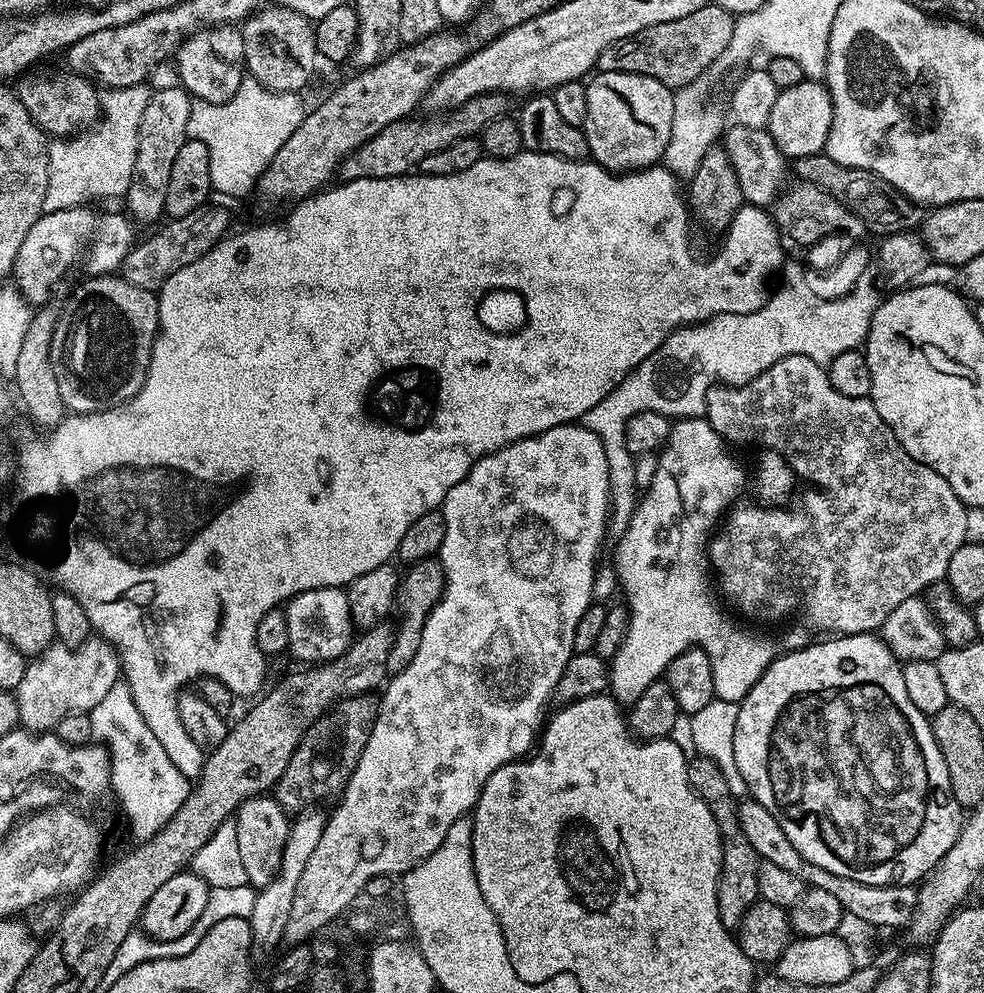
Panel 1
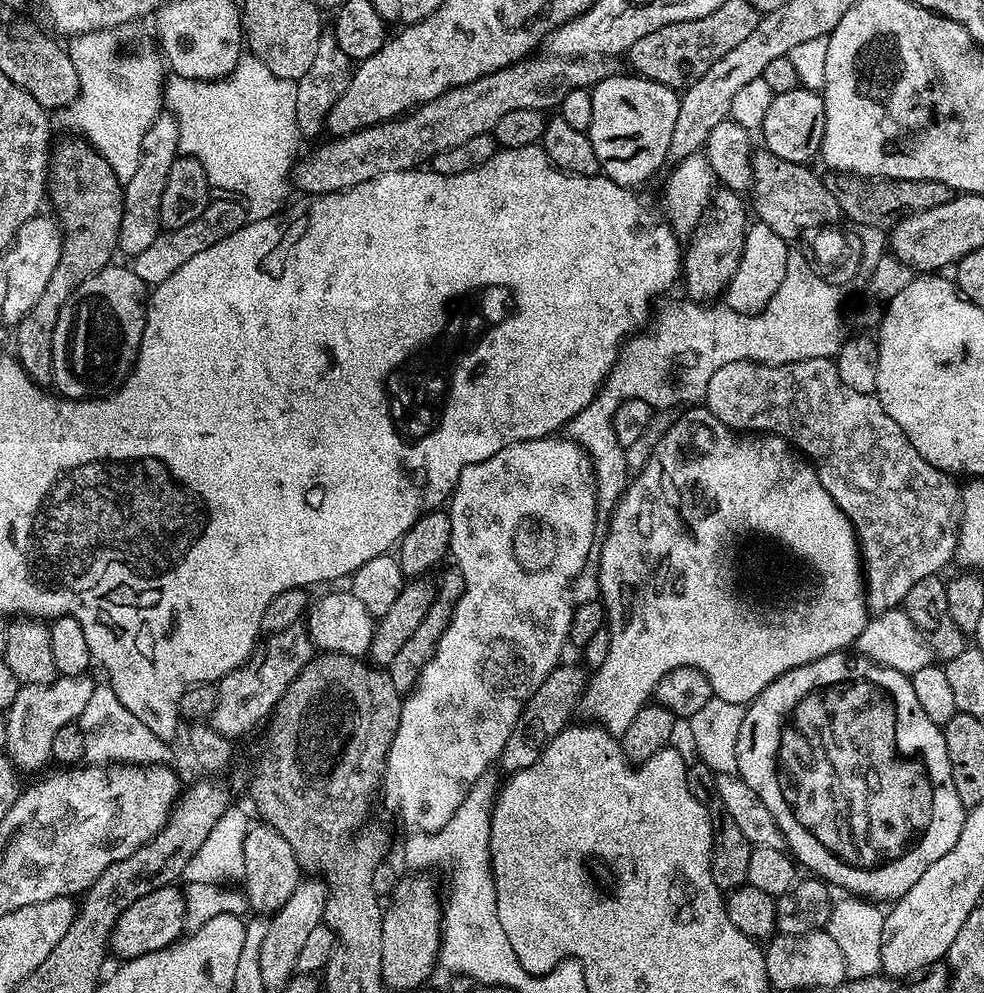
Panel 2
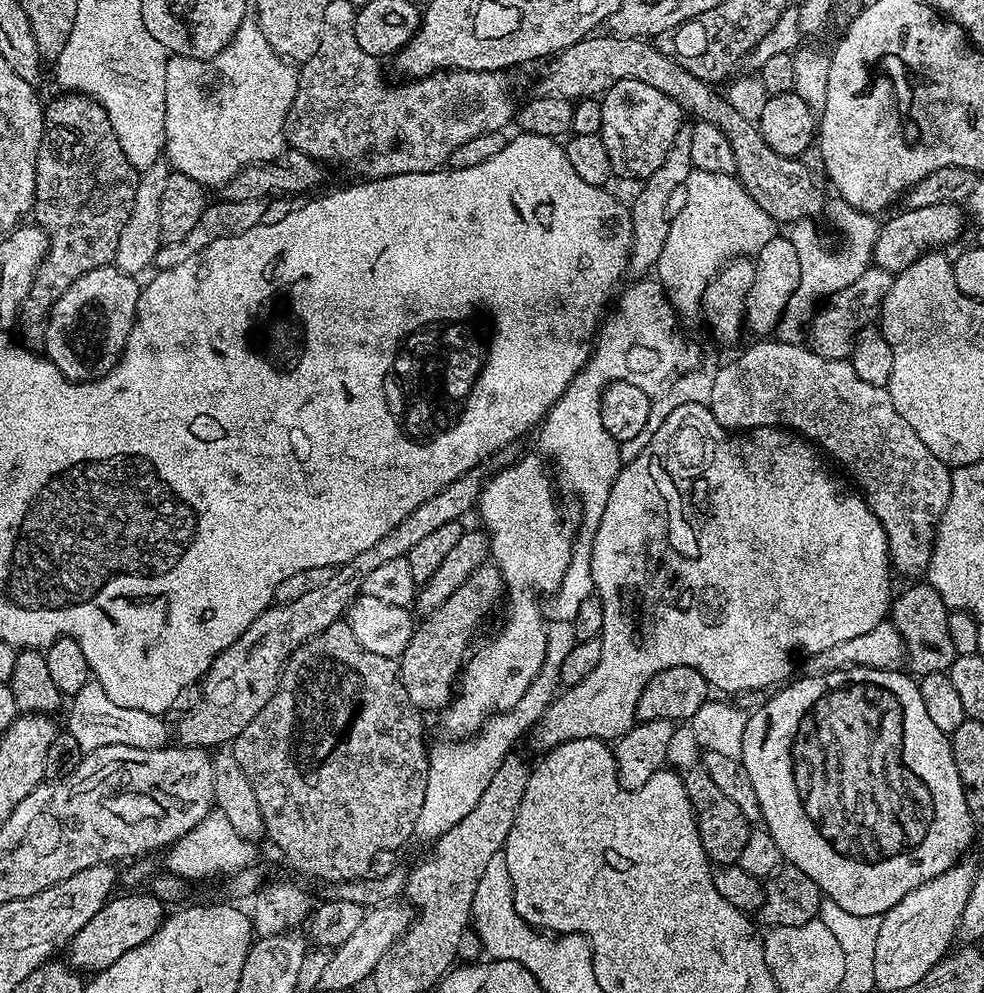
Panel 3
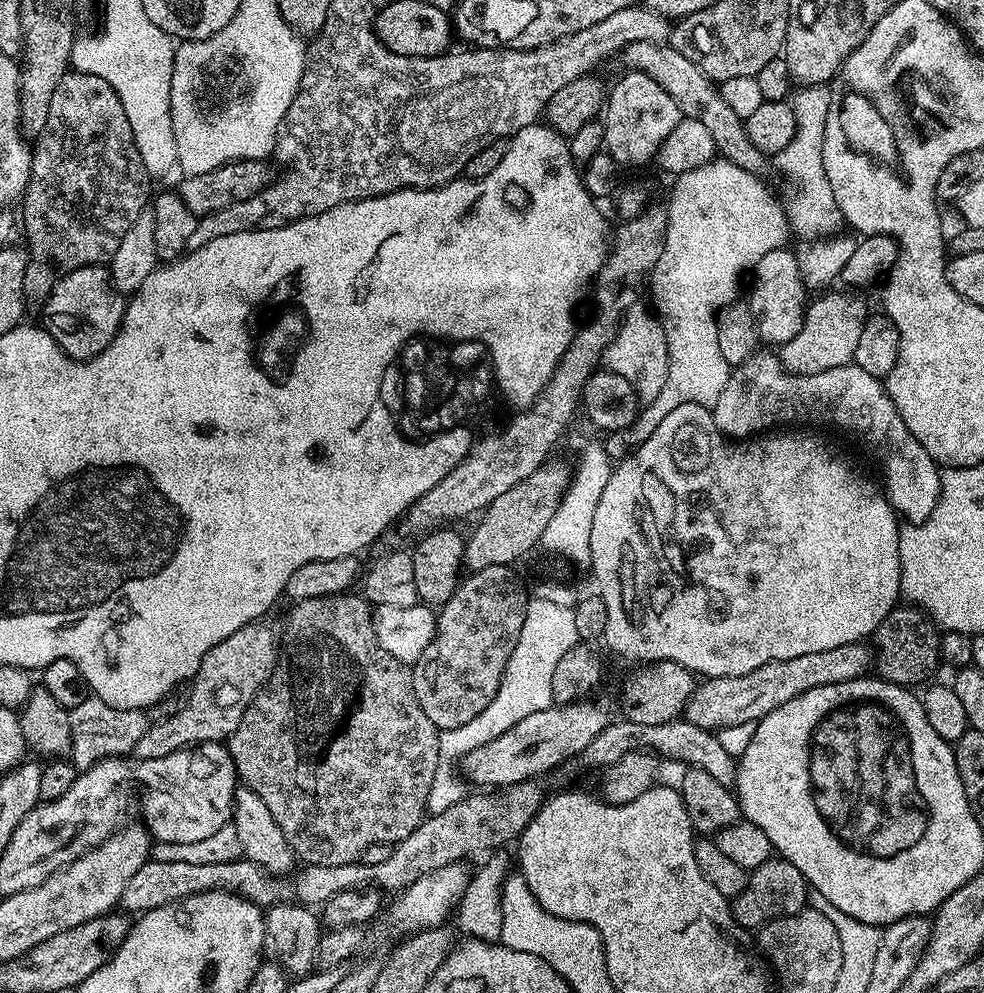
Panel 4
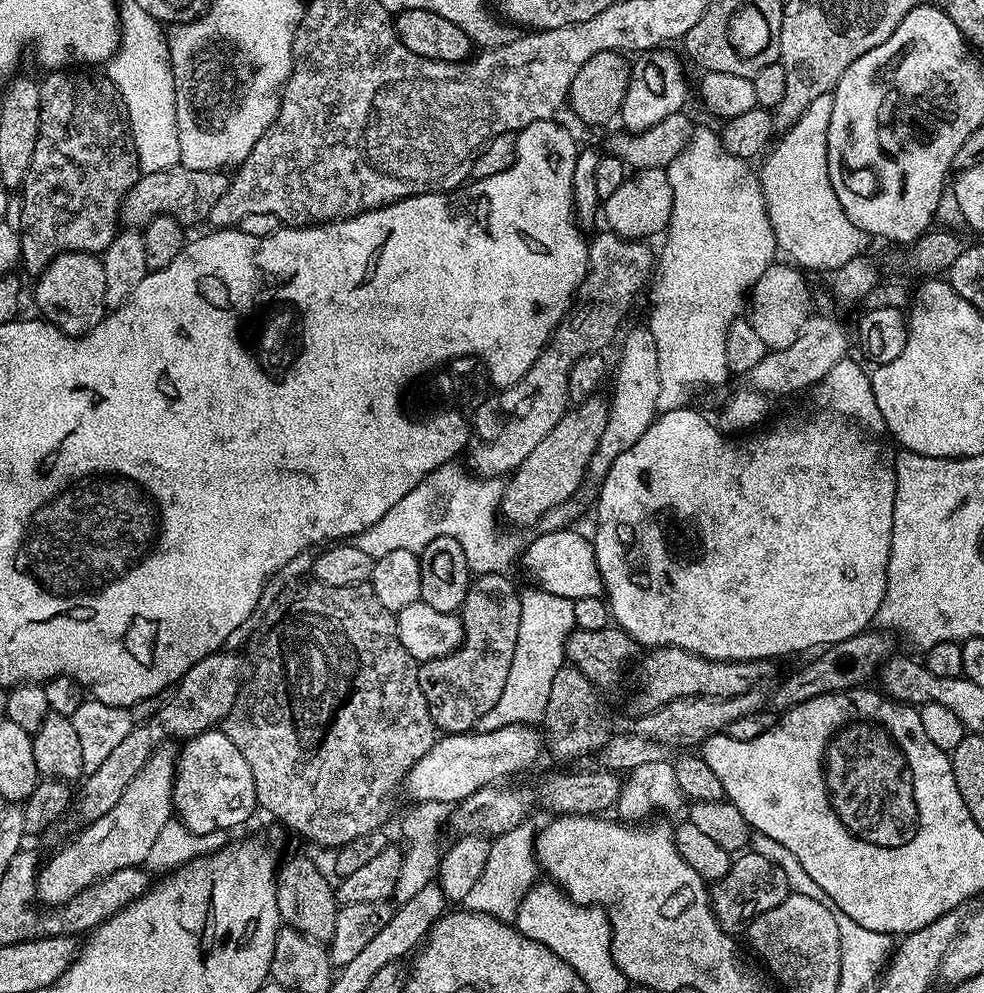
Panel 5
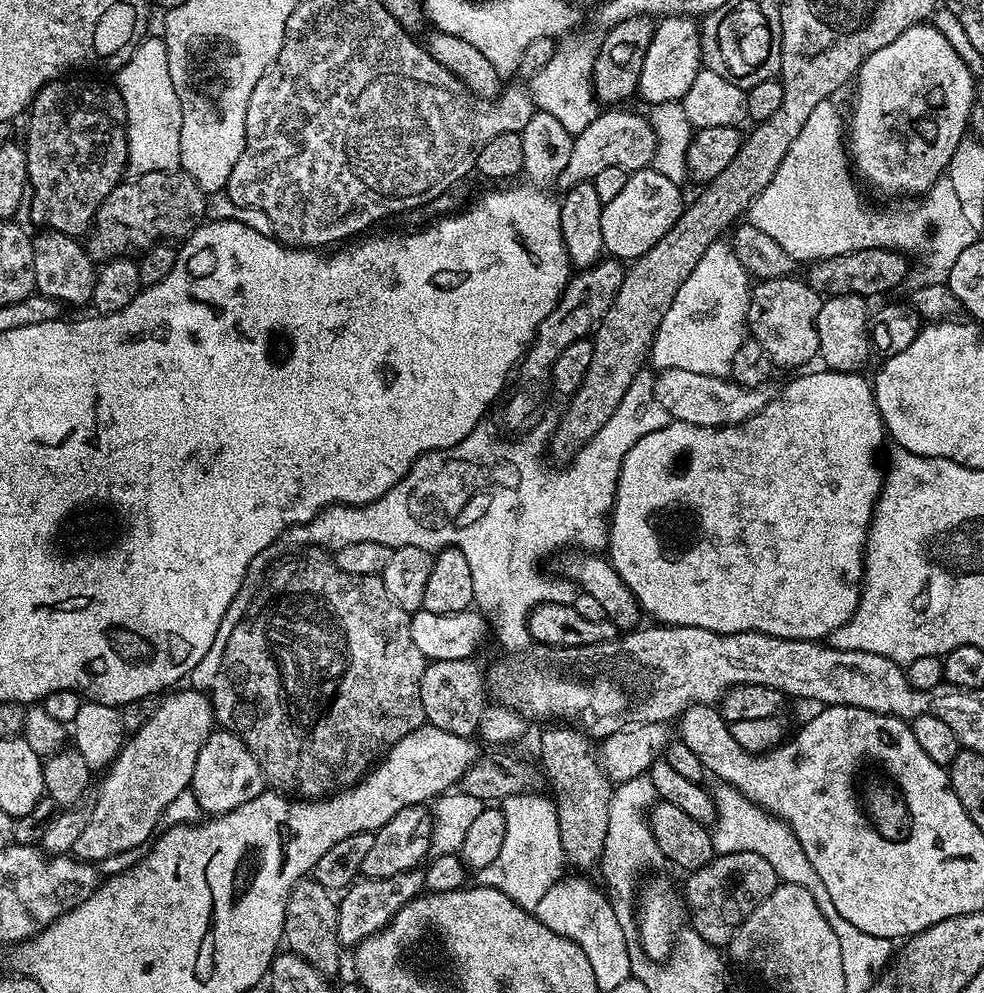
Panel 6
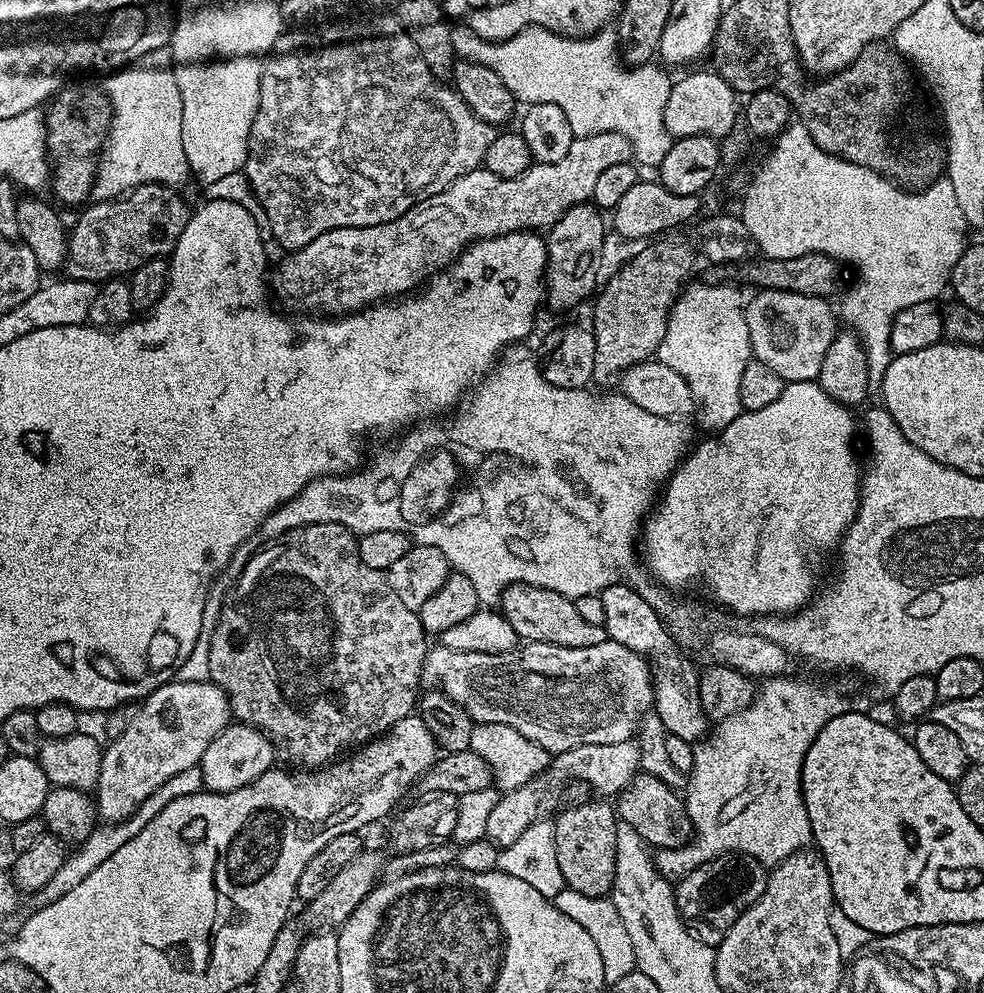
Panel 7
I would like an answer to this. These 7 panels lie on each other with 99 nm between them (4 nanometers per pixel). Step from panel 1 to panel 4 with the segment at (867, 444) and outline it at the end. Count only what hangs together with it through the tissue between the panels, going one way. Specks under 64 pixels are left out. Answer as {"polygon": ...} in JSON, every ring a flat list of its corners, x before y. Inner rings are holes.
{"polygon":[[768,350,757,351,755,356,749,358,746,362,735,365,728,373,728,381,726,386,722,386,722,394,718,394,718,402,711,405,710,411,714,422,718,426,718,430,723,436,729,438,751,438,757,434,767,433,769,430,775,429,777,426,804,426,800,424,833,424,836,428,841,428,844,432,853,432,856,436,864,436,866,443,872,447,874,455,880,459,880,464,884,467,884,480,882,479,882,491,888,497,888,501,892,503,892,508,896,511,897,517,903,518,908,524,920,524,930,516,934,510,934,506,940,497,940,477,942,475,941,465,937,464,934,457,926,450,926,446,922,446,922,442,918,442,918,438,914,438,914,434,910,434,910,430,906,426,906,422,902,422,902,414,898,414,898,410,894,406,894,402,890,398,887,387,882,383,881,377,866,374,866,370,862,370,856,363,843,364,842,366,834,366,834,370,822,370,818,374,794,374,787,372,784,365,780,363,779,355,772,356]]}

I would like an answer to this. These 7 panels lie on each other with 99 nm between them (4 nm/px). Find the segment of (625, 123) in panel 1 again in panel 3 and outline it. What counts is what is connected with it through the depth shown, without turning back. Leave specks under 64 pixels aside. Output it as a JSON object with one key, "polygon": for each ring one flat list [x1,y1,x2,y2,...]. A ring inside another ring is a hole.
{"polygon":[[623,80,605,92,600,100,602,106,602,126,600,127,600,137,606,146,606,154,610,154,612,171,617,177,633,176,636,182,647,180,658,166,662,166,678,130,685,123,685,113,681,112,678,102,666,98,662,90,654,90,654,86,646,86,646,82,637,80]]}

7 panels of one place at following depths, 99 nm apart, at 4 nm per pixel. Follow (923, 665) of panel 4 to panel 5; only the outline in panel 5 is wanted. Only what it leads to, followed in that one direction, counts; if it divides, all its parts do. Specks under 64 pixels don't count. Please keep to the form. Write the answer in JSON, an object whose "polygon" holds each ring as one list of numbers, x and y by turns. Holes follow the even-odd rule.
{"polygon":[[865,630,858,633,854,638,846,638,838,646,838,650,828,650,813,662,809,668,801,672,792,673,782,684,776,688,776,693,770,696,772,708,776,714,783,714,789,708,798,706,802,702,808,702,810,698,818,698,822,694,831,692,845,692,848,688,861,687,865,682,877,675,878,669,889,656,893,655,893,637,884,630],[889,636,889,637,888,637],[828,652,828,653,827,653]]}

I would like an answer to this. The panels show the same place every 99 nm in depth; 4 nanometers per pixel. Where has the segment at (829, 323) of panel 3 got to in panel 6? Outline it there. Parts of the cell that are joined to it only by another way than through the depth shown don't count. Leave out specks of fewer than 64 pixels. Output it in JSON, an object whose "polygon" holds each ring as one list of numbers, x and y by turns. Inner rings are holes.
{"polygon":[[666,368,655,377,655,381,653,393,656,395,656,403,662,406,662,410,666,410,669,418,703,428,726,428,730,424,740,424,761,412,774,395,773,389,768,386,743,388,731,378,694,374,694,370]]}

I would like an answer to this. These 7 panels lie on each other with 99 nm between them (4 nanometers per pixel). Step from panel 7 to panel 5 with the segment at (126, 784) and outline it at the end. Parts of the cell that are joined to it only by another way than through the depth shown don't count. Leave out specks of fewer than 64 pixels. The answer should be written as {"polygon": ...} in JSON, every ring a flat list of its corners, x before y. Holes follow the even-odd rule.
{"polygon":[[161,746,152,753,151,758,138,770,136,776,124,787,122,796,102,818,98,818,93,824,85,824,79,830,80,836,76,836,65,848,60,848,48,860,48,865,41,867,36,880,36,894,39,903,44,906,63,906,76,897,79,892,86,890,92,884,99,884,114,870,123,868,135,868,143,865,150,854,150,846,162,834,162,826,173,819,174,809,172,807,172,783,176,780,176,761,178,759,175,751,171,752,168,746]]}

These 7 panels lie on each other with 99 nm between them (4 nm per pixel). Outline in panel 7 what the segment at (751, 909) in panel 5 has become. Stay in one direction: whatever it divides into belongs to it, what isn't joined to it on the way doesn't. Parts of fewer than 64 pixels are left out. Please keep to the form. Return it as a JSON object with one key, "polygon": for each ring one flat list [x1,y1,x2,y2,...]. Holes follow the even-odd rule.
{"polygon":[[725,854,679,877,675,885,676,905,688,929,702,942,720,944,730,926,747,908,754,906,768,885,769,869,752,856]]}

